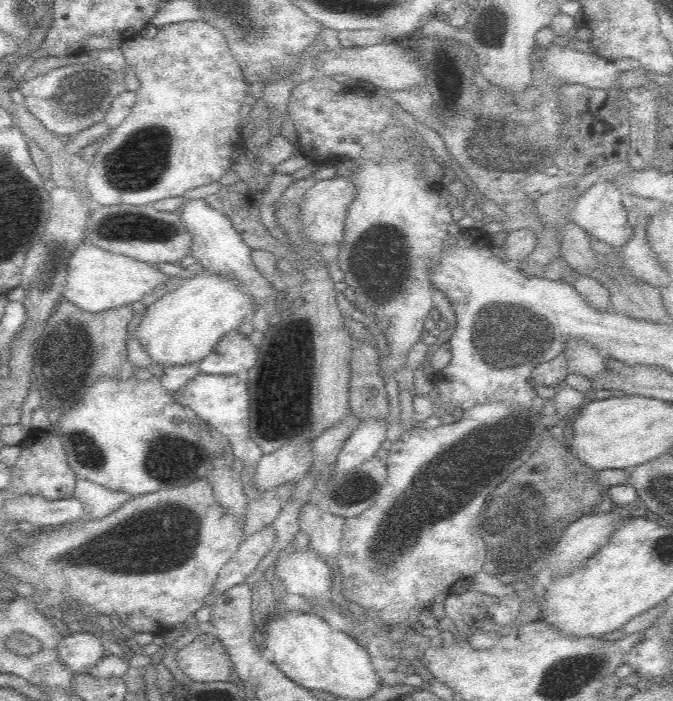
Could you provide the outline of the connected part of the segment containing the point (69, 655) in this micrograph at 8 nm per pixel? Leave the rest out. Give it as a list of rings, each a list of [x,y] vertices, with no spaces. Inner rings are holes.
[[[76,632],[58,642],[58,656],[74,674],[90,674],[92,668],[104,658],[104,646],[92,632]]]

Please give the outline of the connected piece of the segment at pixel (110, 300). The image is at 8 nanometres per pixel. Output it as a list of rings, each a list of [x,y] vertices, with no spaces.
[[[84,242],[70,256],[68,276],[66,276],[66,286],[64,286],[64,300],[74,302],[76,306],[88,312],[102,312],[102,310],[110,310],[116,306],[136,302],[144,294],[148,294],[152,288],[168,280],[168,276],[164,276],[156,266],[158,264],[146,264],[130,256],[120,256],[104,248],[98,248],[90,242]]]

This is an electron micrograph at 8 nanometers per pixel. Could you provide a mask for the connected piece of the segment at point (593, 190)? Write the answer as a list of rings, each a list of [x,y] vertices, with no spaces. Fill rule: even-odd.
[[[592,180],[592,182],[598,182],[598,184],[592,184],[590,188],[586,188],[584,196],[578,196],[576,198],[576,204],[572,204],[572,220],[582,226],[588,234],[592,234],[592,238],[598,238],[606,244],[610,244],[612,248],[616,250],[622,250],[622,246],[634,236],[634,226],[628,226],[628,222],[624,220],[626,214],[622,214],[622,198],[620,198],[620,192],[622,190],[616,182],[612,180]]]

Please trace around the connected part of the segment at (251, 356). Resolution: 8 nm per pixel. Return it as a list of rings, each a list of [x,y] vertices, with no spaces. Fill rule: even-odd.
[[[238,330],[228,332],[228,336],[222,336],[216,348],[204,356],[204,360],[198,362],[200,374],[240,374],[244,370],[250,370],[256,362],[256,350],[248,336],[240,334]]]

